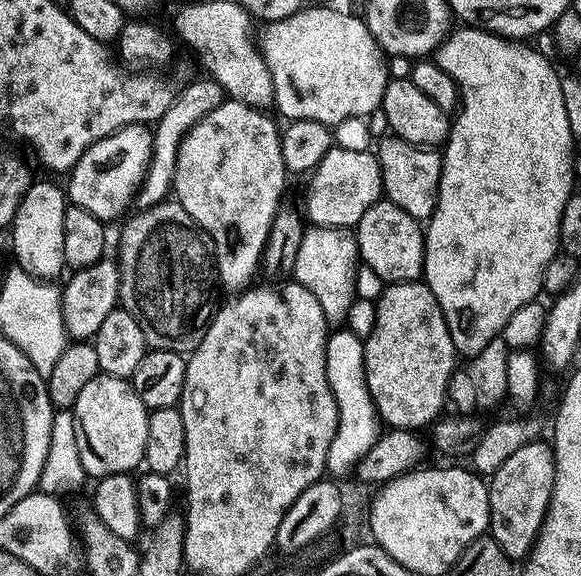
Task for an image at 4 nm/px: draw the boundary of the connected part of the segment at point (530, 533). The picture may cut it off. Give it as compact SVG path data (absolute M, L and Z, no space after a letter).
M534 440L513 452L489 478L489 533L501 544L508 558L521 560L530 553L543 517L547 514L547 505L551 502L551 486L554 483L555 459L552 447L542 446Z

